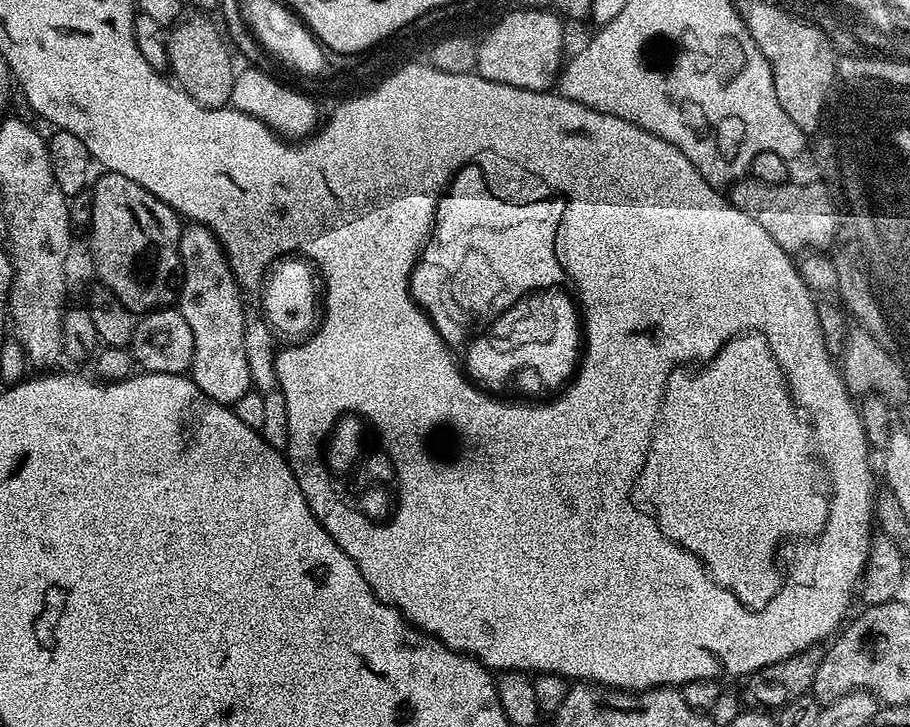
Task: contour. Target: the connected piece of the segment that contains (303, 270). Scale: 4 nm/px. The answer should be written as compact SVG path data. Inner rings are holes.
M312 252L279 256L260 277L258 287L264 291L264 320L277 337L285 336L289 345L316 340L326 330L330 311L328 272Z

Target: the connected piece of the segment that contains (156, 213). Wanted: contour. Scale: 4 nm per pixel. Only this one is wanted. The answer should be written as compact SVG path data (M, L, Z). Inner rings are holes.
M105 171L104 176L95 177L94 183L91 185L92 192L92 260L96 263L96 272L99 283L104 284L112 291L112 296L118 298L118 302L122 302L122 306L126 306L134 314L143 314L145 312L153 312L155 308L166 308L177 303L180 286L182 283L182 273L180 270L180 234L182 231L181 217L171 208L166 206L166 202L162 202L154 194L150 194L142 186L138 186L130 178L126 178L117 172Z

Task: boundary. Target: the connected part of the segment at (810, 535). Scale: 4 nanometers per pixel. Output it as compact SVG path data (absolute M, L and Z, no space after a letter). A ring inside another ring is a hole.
M742 332L734 339L727 340L711 360L697 368L700 368L697 372L677 370L668 375L668 385L664 388L664 398L660 402L660 415L656 418L656 428L652 431L652 441L648 447L648 457L640 477L636 479L634 500L641 509L651 513L666 538L697 556L708 569L708 575L726 590L730 590L738 602L750 609L759 610L783 591L780 582L786 580L780 580L780 576L784 574L786 577L786 560L808 560L808 550L818 550L824 527L829 520L830 502L820 502L830 500L830 496L820 481L822 464L814 447L814 432L793 400L792 391L788 389L788 379L784 377L784 371L780 369L767 338L761 332Z

